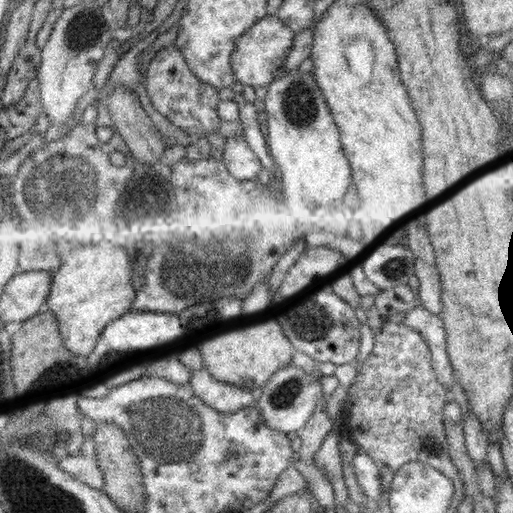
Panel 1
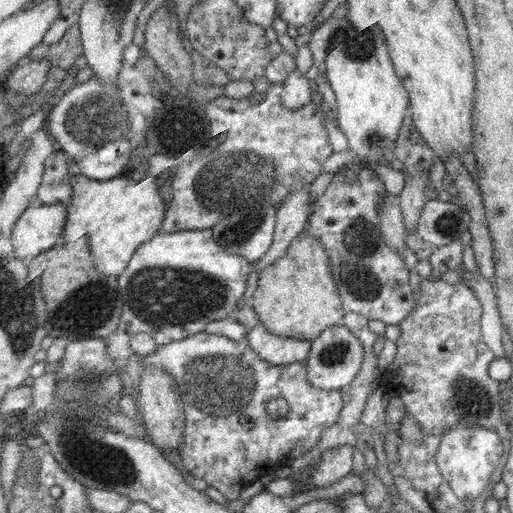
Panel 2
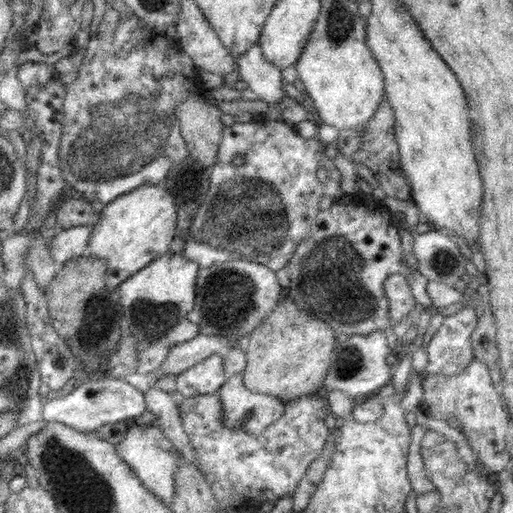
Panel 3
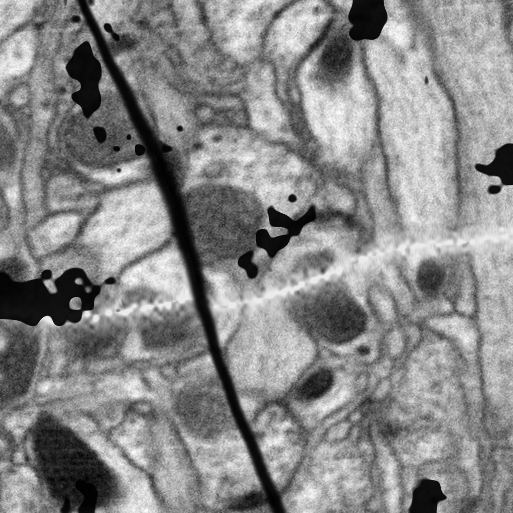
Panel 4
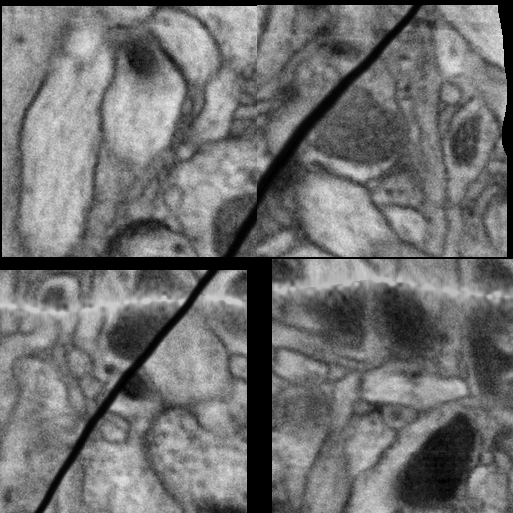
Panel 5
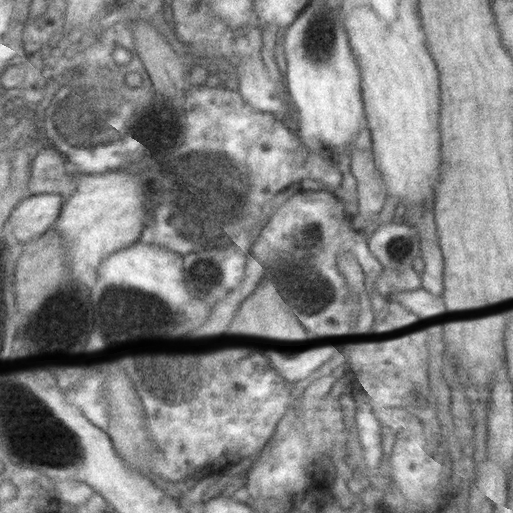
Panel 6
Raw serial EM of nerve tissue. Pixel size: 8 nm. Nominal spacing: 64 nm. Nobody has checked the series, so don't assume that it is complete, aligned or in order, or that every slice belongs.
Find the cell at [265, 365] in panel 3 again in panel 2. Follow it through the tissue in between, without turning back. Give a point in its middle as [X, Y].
[296, 297]

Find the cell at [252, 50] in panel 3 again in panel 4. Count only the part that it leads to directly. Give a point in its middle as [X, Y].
[267, 115]

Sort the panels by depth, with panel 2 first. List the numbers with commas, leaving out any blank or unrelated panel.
2, 1, 6, 4, 5, 3

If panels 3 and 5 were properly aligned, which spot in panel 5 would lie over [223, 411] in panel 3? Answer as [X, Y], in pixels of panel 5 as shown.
[285, 405]

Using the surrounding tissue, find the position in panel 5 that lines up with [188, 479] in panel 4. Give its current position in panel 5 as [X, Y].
[317, 480]

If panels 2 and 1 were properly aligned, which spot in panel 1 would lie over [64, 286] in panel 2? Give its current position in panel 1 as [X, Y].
[31, 371]

